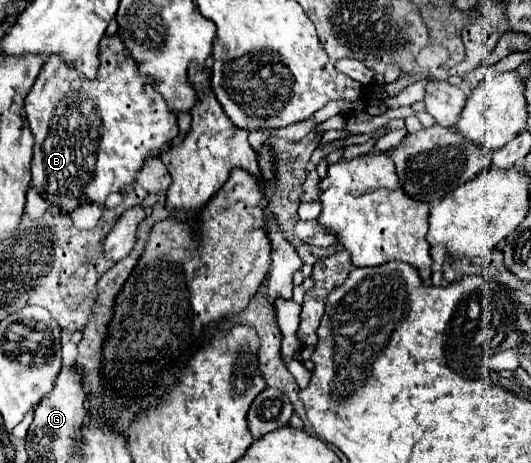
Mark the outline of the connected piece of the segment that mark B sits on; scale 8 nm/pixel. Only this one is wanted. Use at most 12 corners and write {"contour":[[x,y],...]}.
{"contour":[[117,34],[25,100],[35,190],[105,204],[179,132]]}

